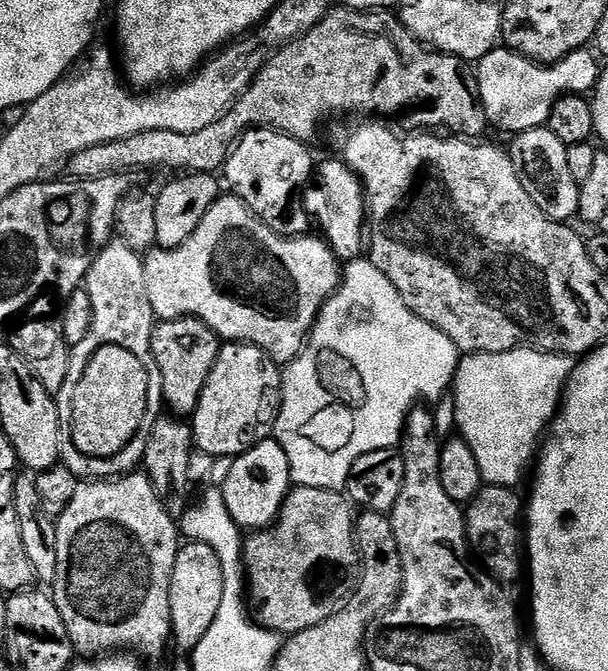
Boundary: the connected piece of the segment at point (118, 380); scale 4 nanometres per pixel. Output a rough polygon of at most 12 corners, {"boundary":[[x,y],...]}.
{"boundary":[[93,356],[73,396],[76,444],[116,460],[145,425],[147,373]]}

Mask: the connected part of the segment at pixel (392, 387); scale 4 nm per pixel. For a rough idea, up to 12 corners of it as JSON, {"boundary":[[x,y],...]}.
{"boundary":[[349,260],[282,372],[292,484],[343,489],[461,353]]}

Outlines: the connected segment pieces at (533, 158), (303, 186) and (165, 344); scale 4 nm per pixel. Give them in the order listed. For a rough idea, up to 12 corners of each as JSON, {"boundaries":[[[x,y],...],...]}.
{"boundaries":[[[546,126],[515,133],[510,155],[526,194],[571,221],[580,185],[568,145]],[[254,128],[222,169],[280,236],[303,237],[305,141]],[[193,316],[153,327],[173,417],[195,412],[221,347]]]}

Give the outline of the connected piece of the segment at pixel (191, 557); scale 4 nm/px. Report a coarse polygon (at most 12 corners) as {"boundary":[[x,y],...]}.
{"boundary":[[187,541],[170,580],[172,640],[191,652],[222,604],[222,564]]}

